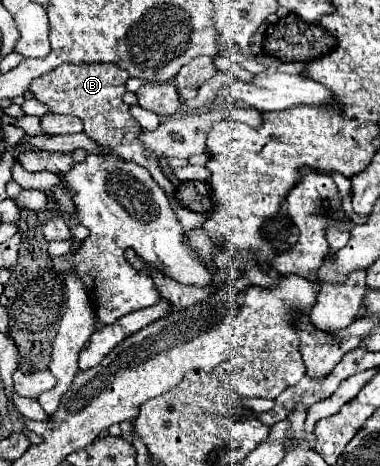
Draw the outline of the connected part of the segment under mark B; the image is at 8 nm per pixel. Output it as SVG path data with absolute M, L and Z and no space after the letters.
M62 63L54 71L34 79L30 83L30 91L38 101L42 101L50 109L50 113L80 117L84 123L84 133L94 143L98 143L100 155L116 155L120 159L134 161L146 167L154 177L154 181L168 195L170 207L176 219L180 221L184 233L190 233L204 225L206 215L190 211L188 207L180 205L180 201L176 199L176 185L162 173L160 159L150 149L146 149L144 143L138 139L142 127L130 115L130 107L122 101L122 95L126 93L126 81L128 81L128 73L122 71L120 67L114 67L114 63Z

